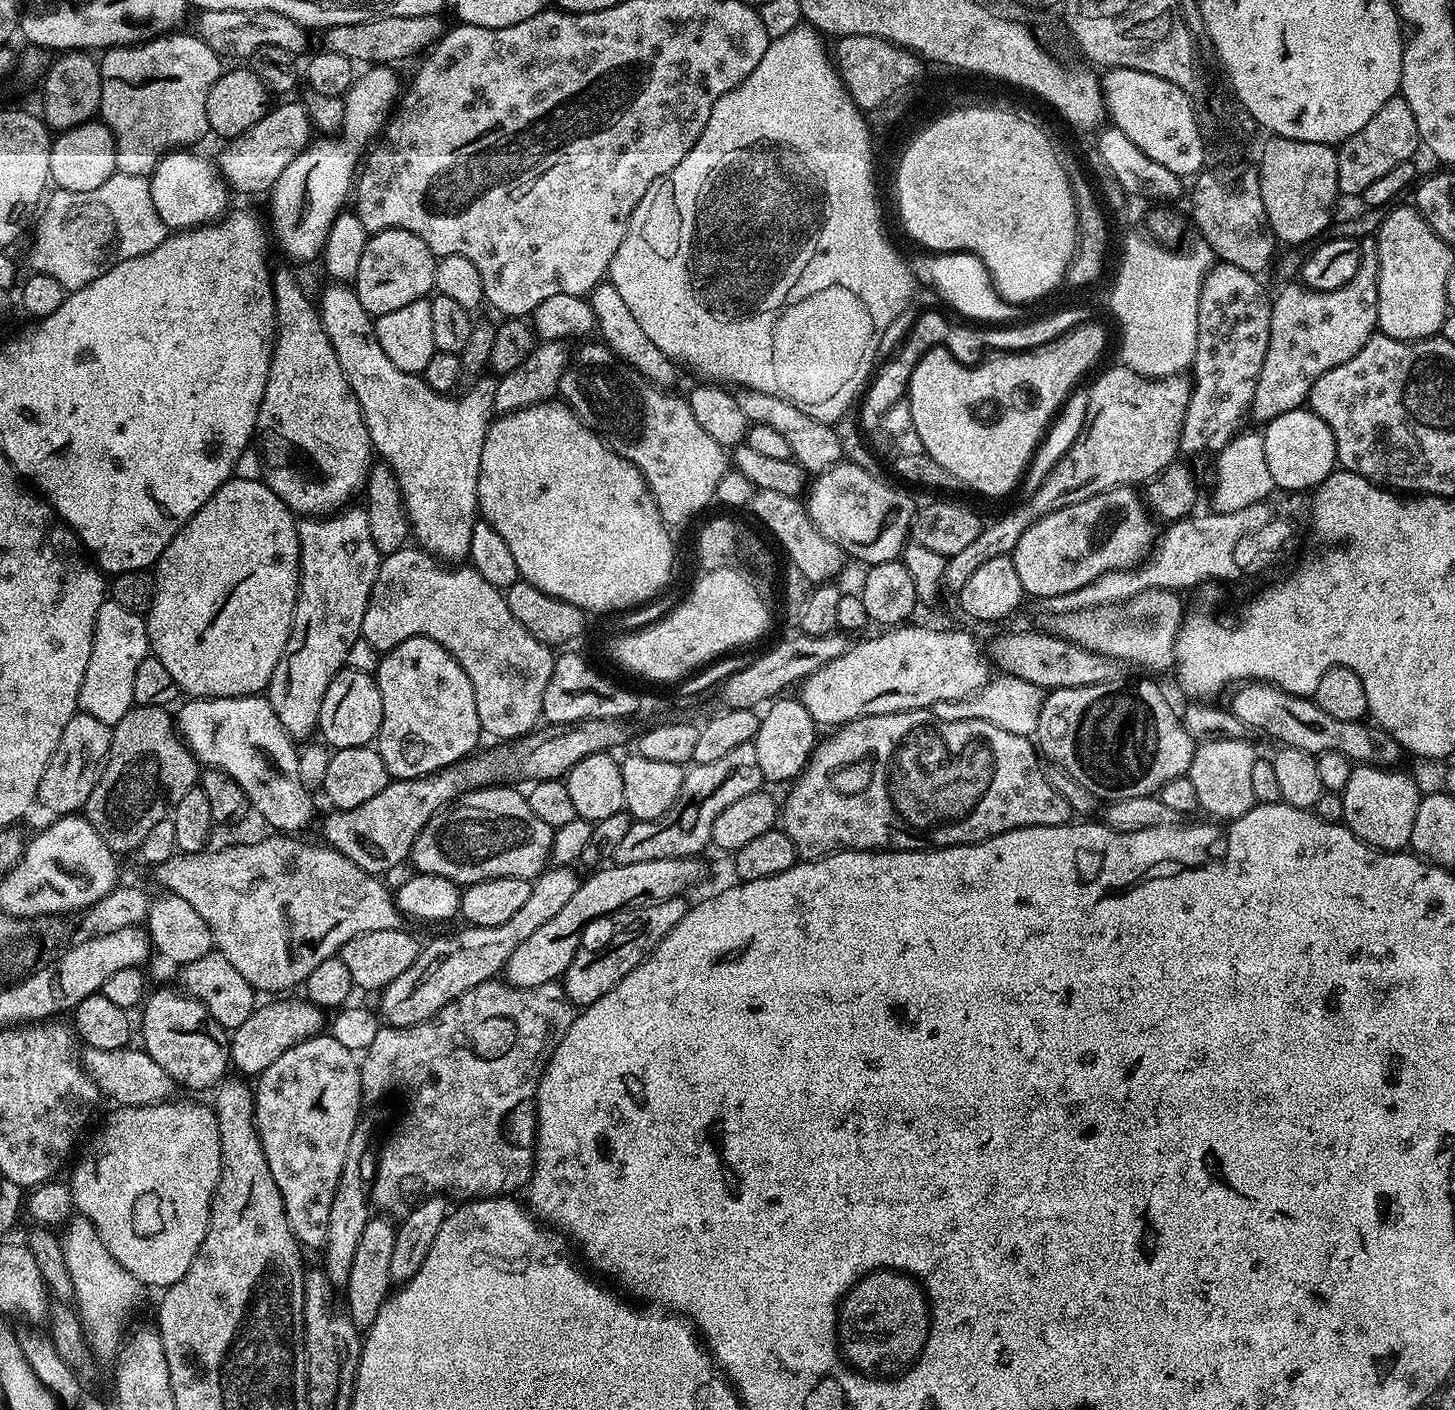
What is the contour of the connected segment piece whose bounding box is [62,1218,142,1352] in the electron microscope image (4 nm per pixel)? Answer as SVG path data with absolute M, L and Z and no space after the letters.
M69 1219L64 1230L62 1245L66 1267L70 1272L70 1281L74 1284L74 1304L80 1315L80 1323L84 1325L86 1340L92 1346L100 1344L101 1350L108 1352L112 1344L121 1343L120 1331L140 1302L142 1285L116 1261L110 1250L106 1250L102 1238L89 1220Z

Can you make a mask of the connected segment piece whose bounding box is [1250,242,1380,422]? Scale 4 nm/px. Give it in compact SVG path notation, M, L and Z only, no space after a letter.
M1364 242L1360 245L1358 274L1354 274L1354 278L1350 278L1346 286L1329 292L1316 292L1313 288L1305 288L1303 283L1292 282L1284 286L1277 296L1275 294L1271 301L1270 346L1266 350L1266 362L1262 362L1262 374L1256 383L1250 416L1260 420L1259 422L1267 422L1301 407L1307 401L1314 382L1318 382L1318 378L1326 374L1326 370L1334 370L1334 366L1342 366L1342 362L1350 362L1350 358L1354 358L1354 354L1358 354L1358 350L1366 346L1366 342L1378 328L1379 273L1380 263L1376 249L1371 243Z

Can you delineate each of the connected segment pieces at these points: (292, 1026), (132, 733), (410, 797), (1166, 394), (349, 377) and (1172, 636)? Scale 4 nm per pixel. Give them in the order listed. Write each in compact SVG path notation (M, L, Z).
M276 998L273 1004L261 1003L250 1014L250 1018L246 1018L246 1022L242 1022L242 1026L231 1029L230 1043L228 1046L228 1058L233 1069L237 1068L239 1075L244 1078L259 1077L261 1072L266 1070L266 1066L270 1066L270 1062L275 1062L279 1056L286 1054L288 1048L293 1048L295 1044L301 1044L304 1040L309 1040L312 1036L319 1036L325 1031L324 1016L325 1009L309 1004L307 999L300 1000L282 1000L286 998Z
M134 706L112 728L108 758L82 812L111 852L135 853L178 798L197 787L201 775L201 765L176 731L173 713L168 708Z
M583 720L581 724L544 726L529 732L527 736L505 743L496 751L484 753L481 751L473 754L459 760L457 764L451 764L449 768L441 768L440 771L433 772L430 776L420 776L417 780L392 780L382 790L378 790L374 798L362 802L362 806L329 811L329 816L324 820L323 843L345 855L354 862L355 866L374 877L379 877L382 874L380 872L388 872L391 868L398 867L403 860L405 863L409 859L412 843L416 841L422 826L426 826L426 822L430 822L430 818L435 816L441 808L451 805L467 792L475 792L477 788L487 788L497 782L516 782L512 780L535 782L567 777L569 770L578 762L582 762L582 758L615 749L615 744L620 740L620 727L621 725L615 720Z
M1117 366L1106 369L1087 391L1089 406L1081 434L1040 489L1001 520L985 523L974 542L968 543L959 554L945 559L943 580L949 593L960 593L962 586L966 586L968 579L985 562L999 556L1011 556L1014 546L1018 546L1018 538L1046 514L1111 488L1147 485L1177 459L1176 452L1181 451L1182 422L1192 393L1187 375L1149 378L1139 376L1133 368Z
M344 282L329 285L320 300L318 296L320 321L326 330L326 338L330 338L330 346L334 346L334 354L338 354L338 366L342 366L346 382L350 382L352 392L358 398L375 455L388 464L398 478L411 535L419 547L441 561L463 561L470 550L470 534L478 523L478 474L484 439L494 419L492 397L496 394L498 378L485 375L471 388L461 391L458 394L461 396L430 390L419 375L398 370L398 366L382 354L374 317L364 309L362 302L358 302L355 287Z
M1147 588L1120 604L1094 606L1057 616L1054 632L1091 652L1160 672L1164 668L1164 655L1173 651L1182 623L1180 600L1176 596L1179 595L1171 588Z

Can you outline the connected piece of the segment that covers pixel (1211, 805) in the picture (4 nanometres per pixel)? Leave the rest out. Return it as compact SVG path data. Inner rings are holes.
M1251 739L1244 740L1206 740L1196 744L1196 752L1192 756L1192 764L1186 775L1194 782L1194 790L1198 794L1201 809L1218 819L1220 822L1231 822L1246 814L1256 804L1252 789L1252 768L1258 758L1258 752Z

